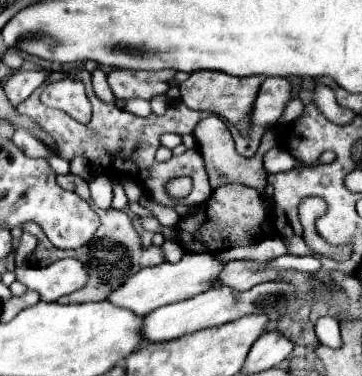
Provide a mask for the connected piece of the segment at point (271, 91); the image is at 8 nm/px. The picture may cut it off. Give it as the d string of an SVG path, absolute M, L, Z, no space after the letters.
M265 78L265 82L261 84L257 102L255 102L255 112L251 114L253 118L253 128L251 128L251 136L249 142L239 142L239 132L235 132L235 128L231 128L237 152L251 158L261 142L261 136L277 126L287 102L291 100L291 82L287 78Z

